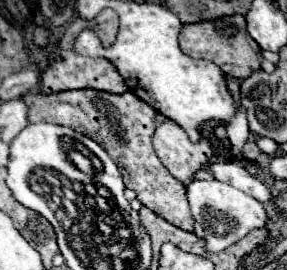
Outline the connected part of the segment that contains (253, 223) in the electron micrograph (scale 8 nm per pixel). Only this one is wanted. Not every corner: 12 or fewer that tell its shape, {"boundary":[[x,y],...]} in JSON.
{"boundary":[[220,180],[186,186],[208,252],[268,222],[256,198]]}

